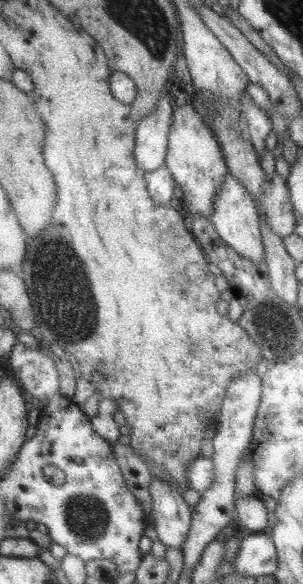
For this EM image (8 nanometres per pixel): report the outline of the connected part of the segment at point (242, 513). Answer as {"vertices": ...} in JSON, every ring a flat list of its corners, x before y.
{"vertices":[[256,495,237,496,233,500,239,528,260,533,267,524,267,510]]}

